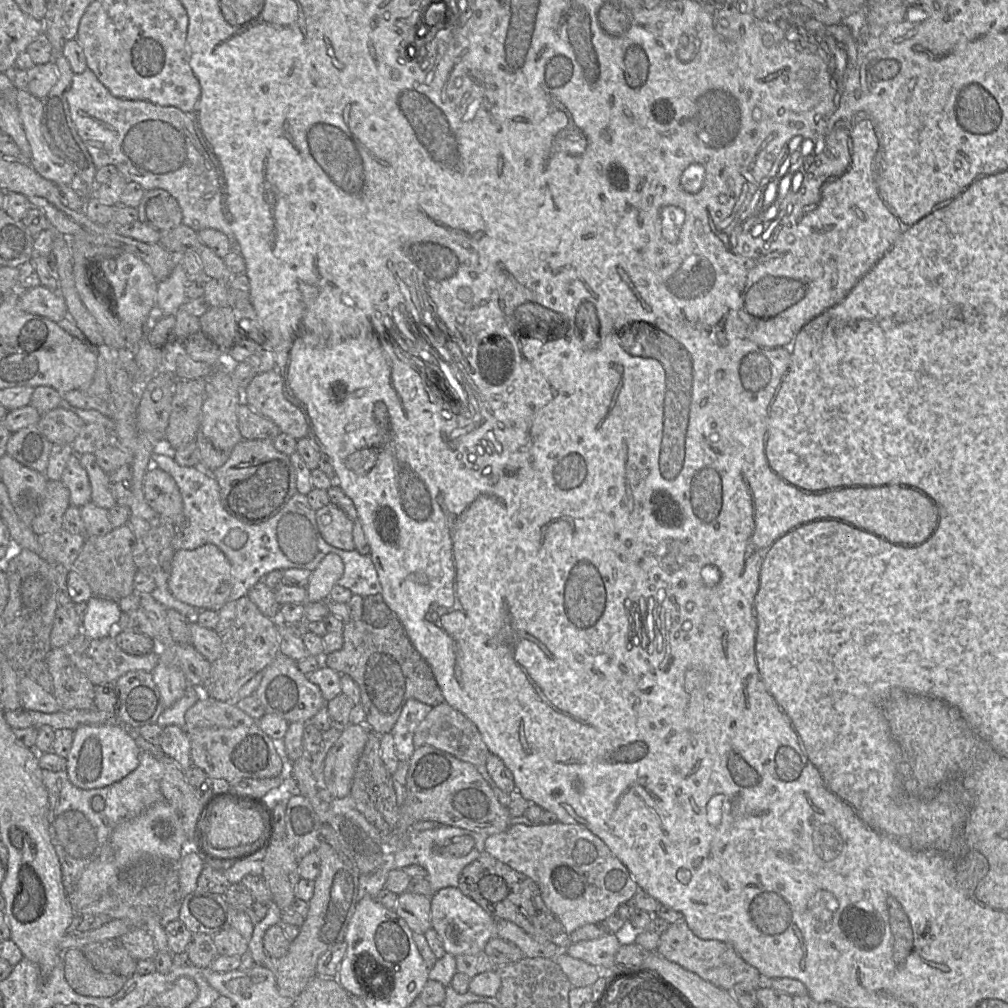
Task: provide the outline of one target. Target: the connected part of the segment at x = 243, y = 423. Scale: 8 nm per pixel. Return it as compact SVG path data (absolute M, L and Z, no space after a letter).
M244 401L237 409L237 417L242 440L274 440L281 432L273 421L255 412Z

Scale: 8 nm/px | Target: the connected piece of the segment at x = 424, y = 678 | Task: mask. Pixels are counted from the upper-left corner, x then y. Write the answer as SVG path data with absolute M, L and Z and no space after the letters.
M397 617L384 627L350 619L344 624L342 635L342 648L325 654L323 663L339 674L349 675L357 683L369 730L378 735L390 733L409 699L432 707L444 702L430 665L413 646Z

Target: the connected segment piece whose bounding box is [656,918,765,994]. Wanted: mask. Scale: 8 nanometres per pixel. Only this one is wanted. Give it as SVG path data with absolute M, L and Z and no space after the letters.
M684 918L675 923L669 923L669 927L660 934L656 952L732 994L754 993L765 982L759 971L747 963L731 944L720 940L699 938L689 928Z

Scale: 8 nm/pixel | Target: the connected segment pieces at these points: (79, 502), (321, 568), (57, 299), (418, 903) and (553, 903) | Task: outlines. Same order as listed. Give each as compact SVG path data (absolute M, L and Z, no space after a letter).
M71 455L61 481L69 490L71 505L82 507L91 501L91 484L86 470L80 463L79 455Z
M335 553L327 554L312 572L307 589L306 603L323 601L344 573L344 564Z
M41 284L29 290L19 290L19 308L55 323L68 316L65 301L60 293L53 292Z
M408 891L398 895L395 912L413 933L423 934L431 925L431 898Z
M559 821L532 827L511 824L505 831L486 838L484 852L530 877L538 885L544 903L568 934L586 924L601 924L616 913L619 905L630 901L638 889L627 867L598 836L580 824L564 824Z

